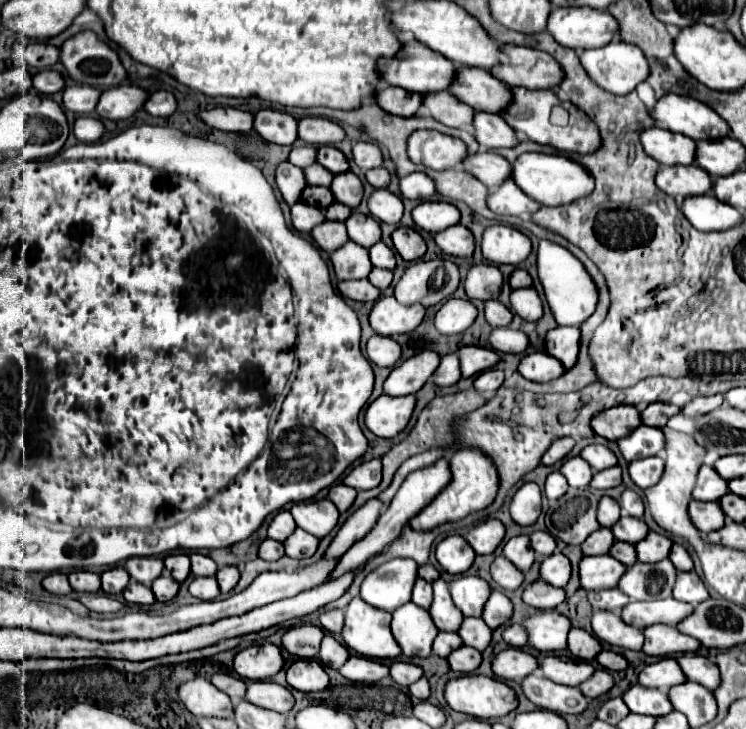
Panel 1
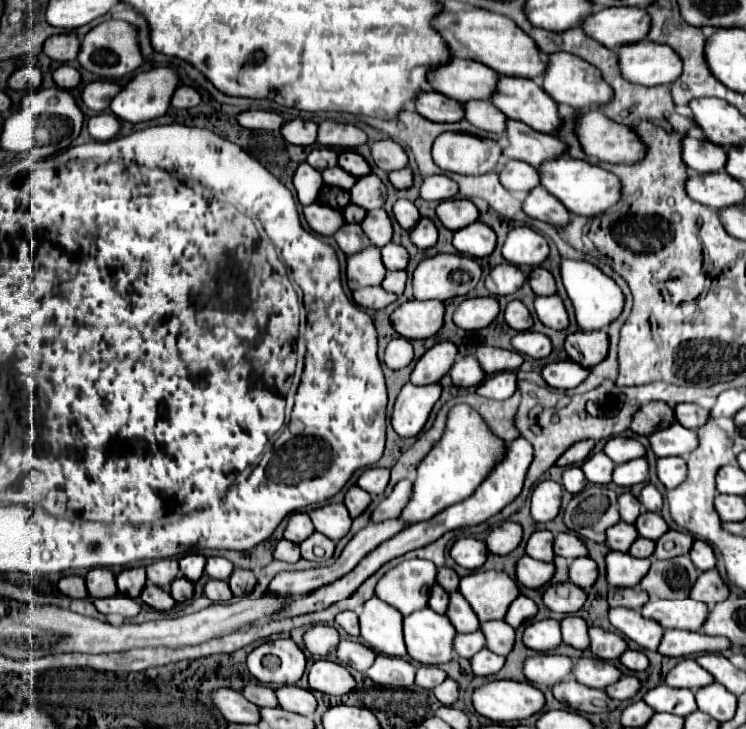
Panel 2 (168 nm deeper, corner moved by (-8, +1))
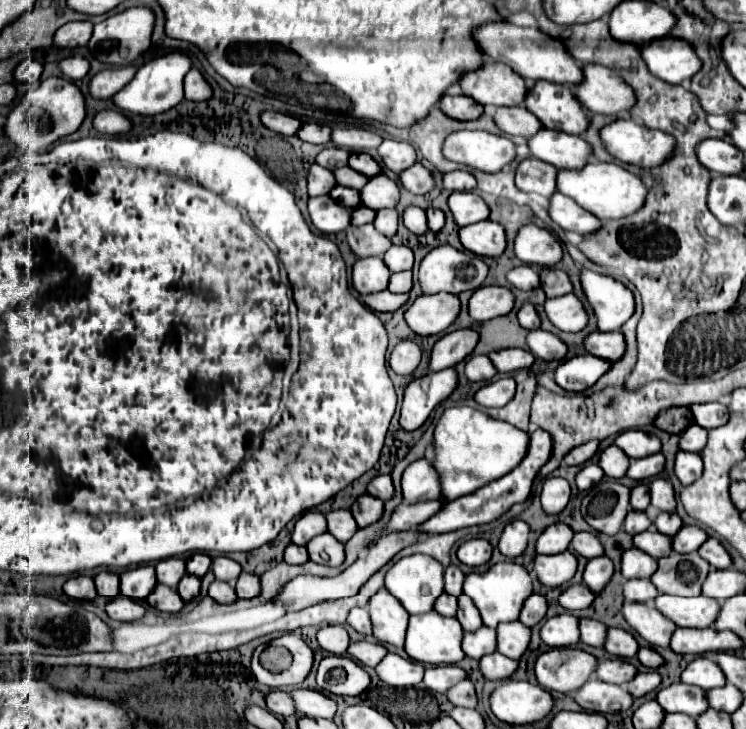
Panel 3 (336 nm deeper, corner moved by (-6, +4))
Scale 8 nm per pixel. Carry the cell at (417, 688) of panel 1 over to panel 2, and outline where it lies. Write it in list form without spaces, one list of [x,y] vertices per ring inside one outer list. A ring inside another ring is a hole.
[[[446,679],[444,683],[434,687],[434,695],[442,705],[452,705],[458,699],[458,683],[452,679]]]

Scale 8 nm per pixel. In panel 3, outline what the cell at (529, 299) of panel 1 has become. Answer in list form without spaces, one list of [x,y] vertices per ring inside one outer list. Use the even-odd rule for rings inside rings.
[[[574,292],[558,298],[548,298],[544,308],[550,322],[564,332],[580,332],[588,326],[588,312]]]

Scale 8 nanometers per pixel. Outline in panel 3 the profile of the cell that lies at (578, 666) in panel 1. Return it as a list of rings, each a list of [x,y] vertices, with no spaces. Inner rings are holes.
[[[602,660],[598,664],[598,670],[596,670],[596,678],[602,680],[602,682],[610,682],[610,684],[624,684],[624,682],[630,682],[634,676],[636,676],[636,666],[632,666],[630,662],[626,660]]]

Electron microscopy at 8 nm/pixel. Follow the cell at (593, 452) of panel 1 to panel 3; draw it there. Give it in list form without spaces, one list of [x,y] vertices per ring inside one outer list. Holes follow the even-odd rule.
[[[628,430],[616,438],[616,446],[620,446],[630,458],[644,458],[662,450],[662,442],[658,436],[646,434],[644,430]]]

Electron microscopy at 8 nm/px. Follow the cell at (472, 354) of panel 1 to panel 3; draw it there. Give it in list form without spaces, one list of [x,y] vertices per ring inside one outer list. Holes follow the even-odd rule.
[[[522,348],[498,350],[498,352],[490,352],[488,356],[494,362],[494,366],[498,368],[498,372],[502,372],[502,374],[510,374],[510,372],[516,372],[522,368],[530,368],[536,362],[536,356],[530,354],[530,350],[522,350]]]

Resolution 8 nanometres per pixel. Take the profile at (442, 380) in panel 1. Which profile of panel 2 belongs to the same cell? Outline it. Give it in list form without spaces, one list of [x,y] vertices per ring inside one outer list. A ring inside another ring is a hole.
[[[458,355],[450,369],[450,377],[454,385],[472,387],[472,385],[482,383],[486,373],[480,369],[480,363],[476,361],[474,355]]]

